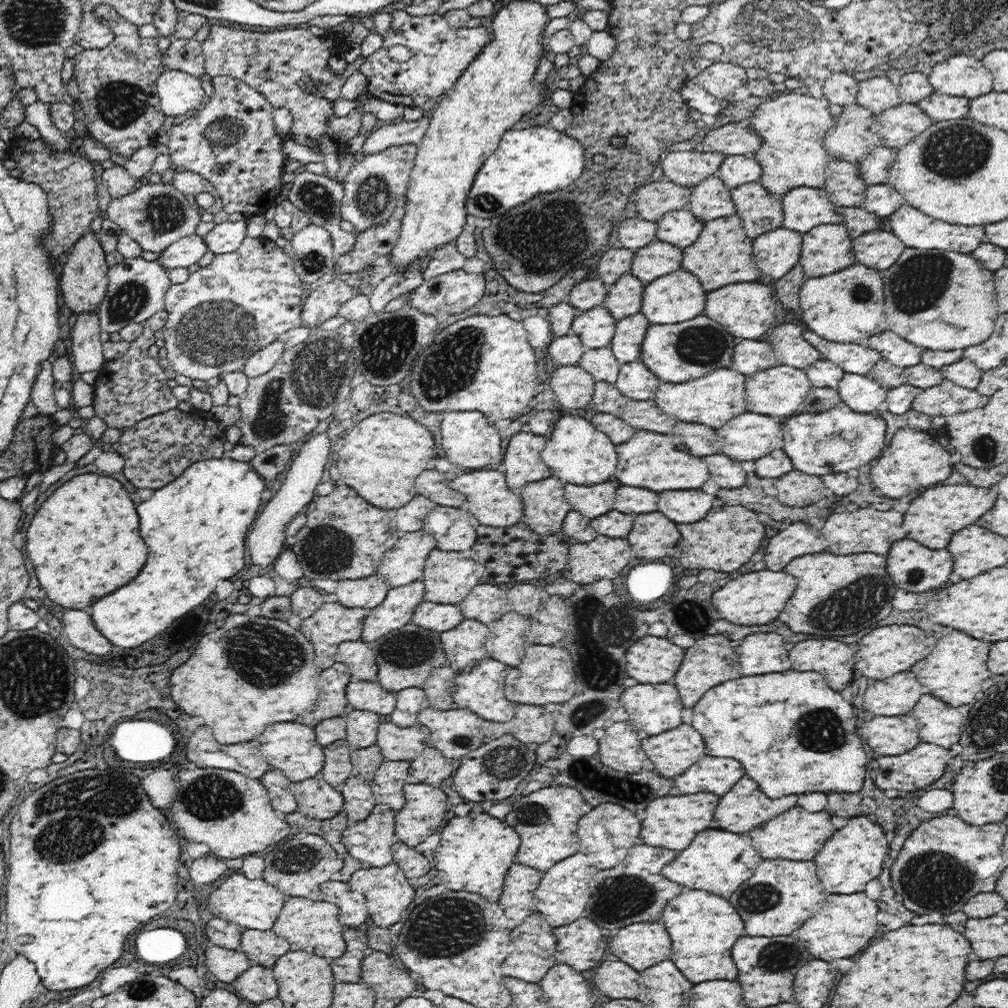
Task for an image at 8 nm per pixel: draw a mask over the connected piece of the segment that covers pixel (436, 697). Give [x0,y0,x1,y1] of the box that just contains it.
[422,666,457,710]

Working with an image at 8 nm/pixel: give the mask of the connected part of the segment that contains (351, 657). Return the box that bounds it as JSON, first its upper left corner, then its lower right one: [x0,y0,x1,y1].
[335,641,378,682]

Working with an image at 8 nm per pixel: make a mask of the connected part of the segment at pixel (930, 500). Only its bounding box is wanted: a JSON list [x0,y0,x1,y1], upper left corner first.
[906,484,998,550]

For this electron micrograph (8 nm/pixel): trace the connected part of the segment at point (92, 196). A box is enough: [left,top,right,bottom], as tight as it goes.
[8,135,98,256]

